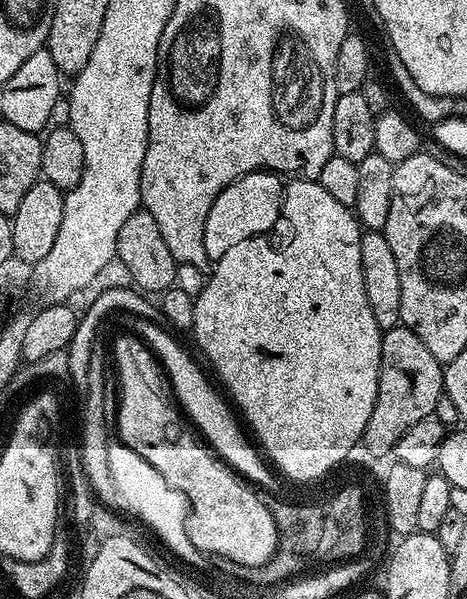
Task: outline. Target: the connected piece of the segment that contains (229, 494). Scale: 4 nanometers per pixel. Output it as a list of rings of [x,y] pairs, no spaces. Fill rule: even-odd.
[[[125,334],[117,338],[114,367],[120,386],[118,435],[130,450],[134,450],[134,454],[142,454],[142,458],[146,458],[146,462],[166,478],[173,490],[183,496],[192,496],[192,542],[200,544],[202,550],[224,552],[226,558],[244,561],[253,569],[263,569],[263,564],[275,557],[277,544],[272,541],[272,520],[266,519],[267,511],[258,502],[257,489],[245,483],[208,447],[170,395],[168,377],[160,361],[137,336]]]

